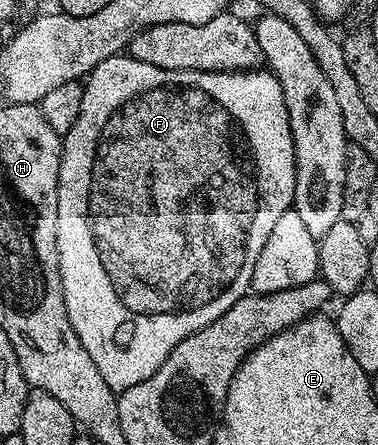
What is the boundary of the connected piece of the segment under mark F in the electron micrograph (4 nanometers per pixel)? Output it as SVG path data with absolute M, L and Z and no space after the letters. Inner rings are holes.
M117 56L102 60L102 64L87 75L82 112L78 112L74 128L62 138L58 172L58 264L70 324L78 340L82 340L82 348L90 352L90 360L94 360L98 372L102 372L102 380L106 380L112 390L119 392L142 384L142 380L150 380L150 376L162 368L166 356L170 356L186 336L218 320L235 299L249 291L254 263L258 260L258 252L262 252L262 244L266 244L266 236L270 236L282 212L293 209L295 183L296 157L286 100L271 70L167 70L127 56Z

